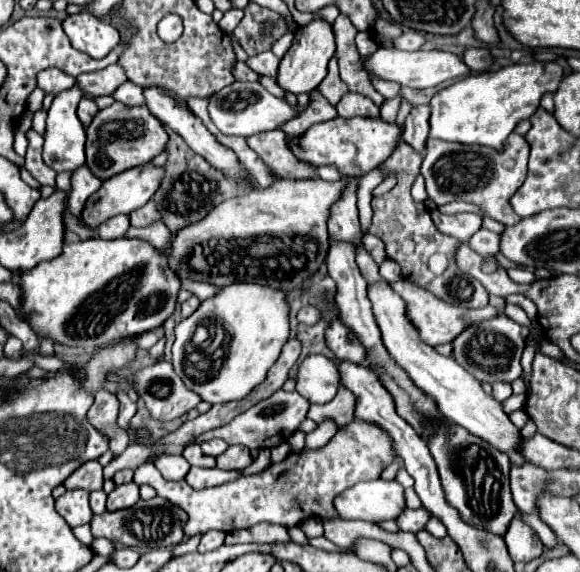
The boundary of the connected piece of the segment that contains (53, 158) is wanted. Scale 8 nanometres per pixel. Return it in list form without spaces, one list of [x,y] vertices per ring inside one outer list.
[[[73,85],[65,91],[61,91],[49,109],[47,117],[47,133],[45,133],[45,145],[43,145],[43,161],[57,173],[71,171],[85,163],[85,127],[77,117],[77,105],[83,97],[83,91],[79,85]]]

